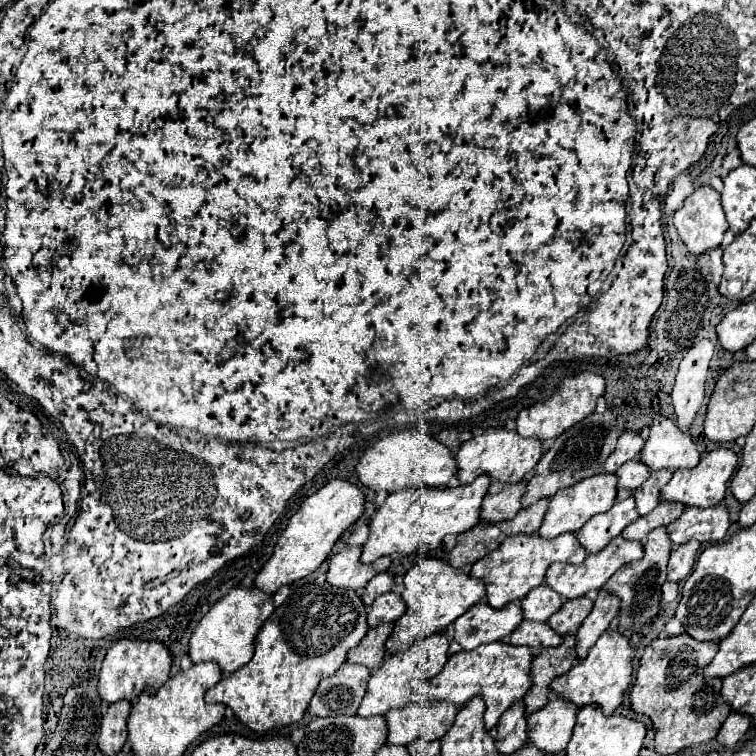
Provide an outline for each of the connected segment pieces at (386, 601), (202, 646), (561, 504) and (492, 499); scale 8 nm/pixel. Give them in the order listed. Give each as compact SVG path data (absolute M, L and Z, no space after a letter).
M383 593L373 601L367 623L369 623L369 627L377 627L381 623L395 623L405 613L405 609L407 607L405 607L401 595Z
M255 585L233 587L225 597L221 597L209 609L209 613L199 621L197 629L193 631L193 637L189 641L191 661L193 663L215 661L223 669L223 673L237 671L253 657L255 635L261 631L263 623L269 619L273 611L275 611L273 595L267 595L265 591L257 591Z
M599 473L593 477L581 479L573 487L559 491L555 497L551 497L543 525L537 533L545 539L551 539L551 537L557 537L561 533L567 533L567 531L579 531L585 525L585 521L589 521L593 515L609 511L615 503L615 497L617 497L617 475Z
M527 479L523 483L495 483L491 481L489 493L481 505L481 519L499 523L505 519L513 519L521 509L523 491L527 489Z

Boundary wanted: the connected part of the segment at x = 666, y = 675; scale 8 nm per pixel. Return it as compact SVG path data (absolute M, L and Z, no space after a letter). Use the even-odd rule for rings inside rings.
M687 633L677 637L659 637L645 647L629 697L633 711L645 713L653 719L657 753L673 755L685 747L705 743L719 733L723 721L729 717L731 707L723 703L719 691L723 679L707 681L703 677L703 669L715 657L717 647L717 641L697 641ZM707 687L713 691L707 691Z

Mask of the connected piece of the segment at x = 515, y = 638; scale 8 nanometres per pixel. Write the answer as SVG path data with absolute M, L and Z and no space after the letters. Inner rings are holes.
M521 621L517 629L509 635L509 643L513 645L527 645L535 651L543 647L555 647L561 643L561 635L555 633L549 623L531 623L531 621Z

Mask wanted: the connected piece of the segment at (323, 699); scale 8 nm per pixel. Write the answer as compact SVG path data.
M343 663L331 677L323 679L309 703L309 711L317 717L353 715L357 713L365 687L369 681L369 669L363 665Z

